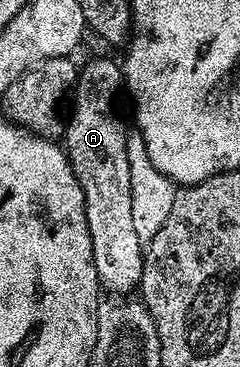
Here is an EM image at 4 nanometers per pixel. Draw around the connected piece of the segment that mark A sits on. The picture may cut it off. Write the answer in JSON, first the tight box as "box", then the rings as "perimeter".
{"box":[61,56,145,294],"perimeter":[[[99,56],[84,68],[82,65],[77,72],[73,103],[61,137],[67,160],[85,194],[85,218],[89,222],[89,238],[93,242],[93,262],[97,266],[99,283],[111,294],[131,294],[138,289],[145,251],[145,245],[139,241],[133,227],[129,154],[125,154],[129,128],[115,113],[115,99],[119,92],[121,96],[124,88],[122,67],[109,57]]]}

